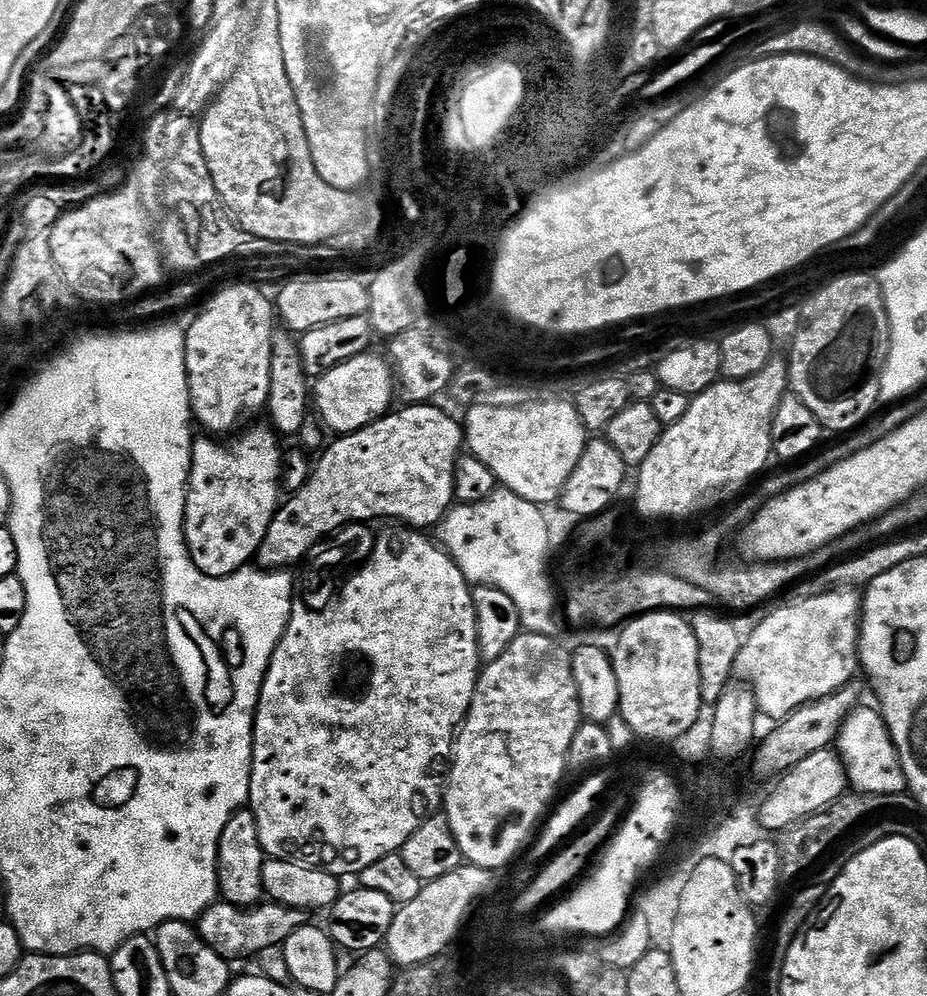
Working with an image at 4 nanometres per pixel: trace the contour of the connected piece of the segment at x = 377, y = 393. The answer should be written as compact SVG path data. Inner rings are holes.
M369 350L350 358L338 366L327 369L314 380L314 412L319 423L337 437L349 436L373 424L382 416L389 415L394 392L394 368L387 359L375 356Z

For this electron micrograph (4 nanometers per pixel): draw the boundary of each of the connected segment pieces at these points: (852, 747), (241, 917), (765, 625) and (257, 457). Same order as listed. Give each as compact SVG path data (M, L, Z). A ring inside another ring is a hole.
M857 706L848 713L848 717L840 724L840 733L834 741L835 751L844 764L848 774L851 791L865 796L895 796L905 791L904 771L896 753L894 742L890 738L884 719L875 707Z
M217 902L201 914L198 931L206 946L210 946L222 959L235 962L243 956L259 957L265 952L279 949L286 938L294 934L294 930L309 923L309 920L309 913L271 902L261 902L247 910L241 910L235 904Z
M838 588L822 593L820 597L796 598L792 602L774 609L749 636L747 633L736 663L735 675L750 689L759 715L769 716L772 722L782 721L794 710L849 687L853 683L852 675L858 672L861 593L851 588Z
M268 426L243 432L235 437L237 440L233 442L232 448L228 444L220 444L224 442L216 438L197 439L192 446L192 469L188 475L188 501L184 515L184 541L188 543L194 566L198 566L198 570L202 570L202 574L207 576L229 576L245 567L260 551L266 538L266 530L270 530L276 509L282 503L280 492L282 493L285 461L282 459L279 444L281 441L277 433Z

